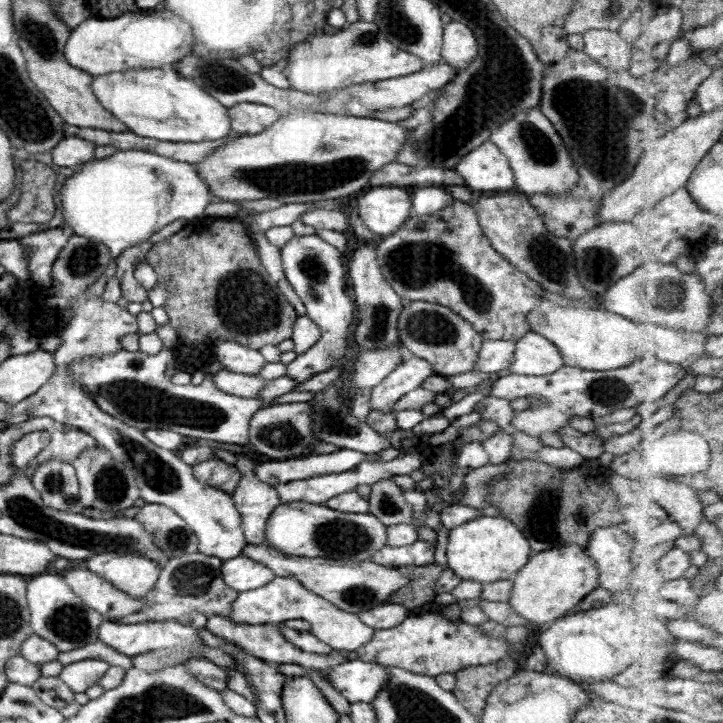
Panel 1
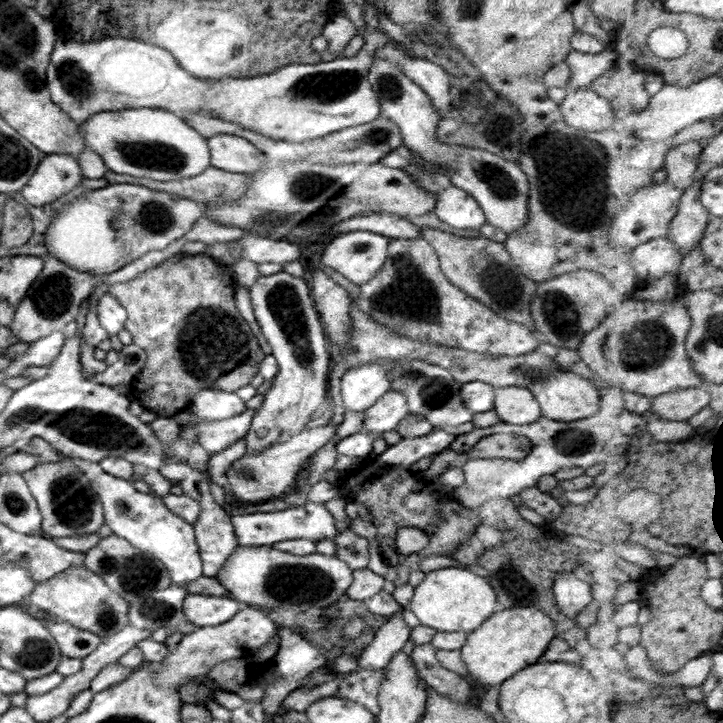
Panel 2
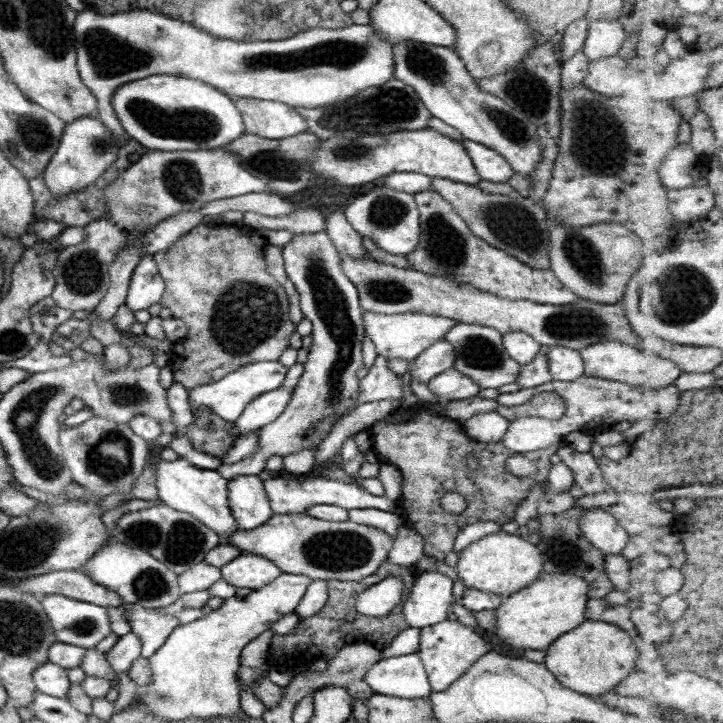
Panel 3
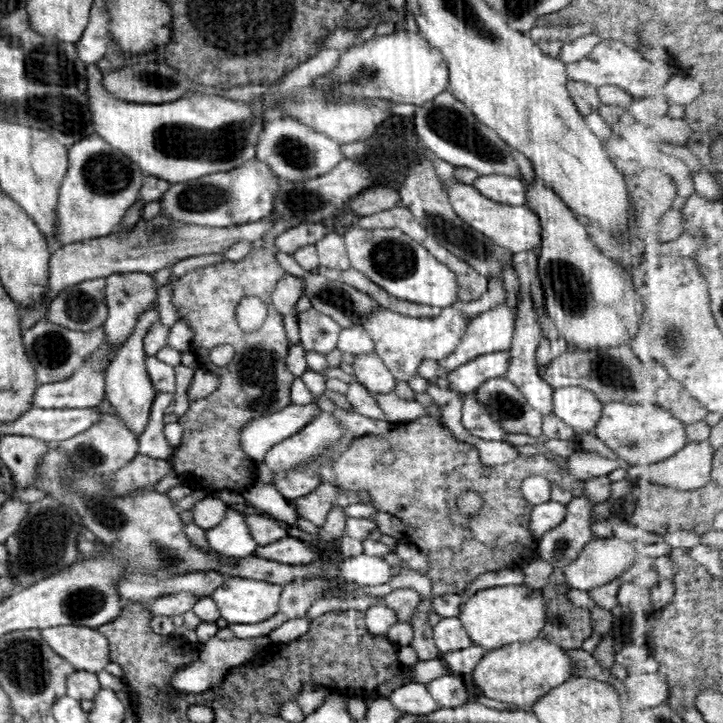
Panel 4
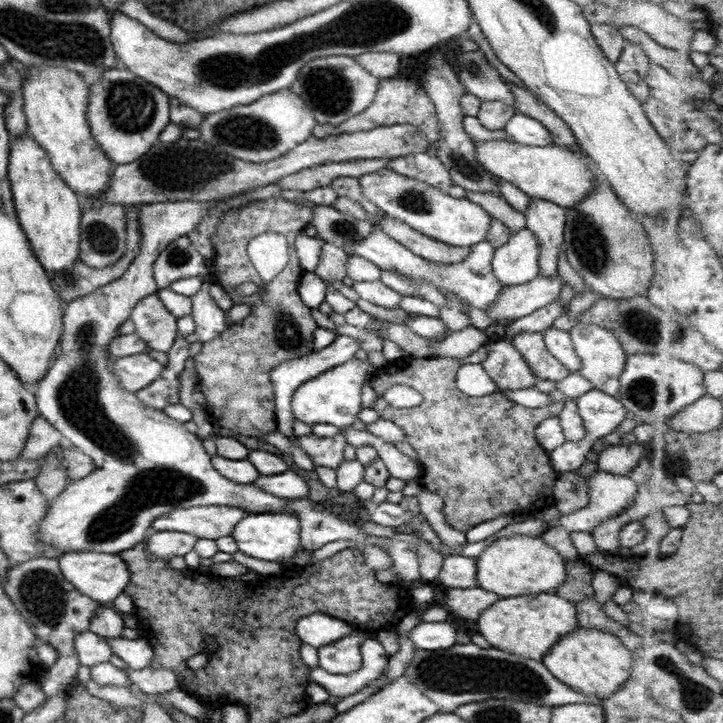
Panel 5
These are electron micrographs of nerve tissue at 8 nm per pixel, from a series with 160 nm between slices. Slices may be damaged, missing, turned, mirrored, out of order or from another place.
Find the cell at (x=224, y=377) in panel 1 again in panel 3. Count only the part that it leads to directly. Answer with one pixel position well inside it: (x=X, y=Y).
(x=263, y=411)

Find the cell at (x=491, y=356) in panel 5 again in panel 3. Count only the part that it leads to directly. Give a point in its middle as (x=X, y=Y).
(x=449, y=385)

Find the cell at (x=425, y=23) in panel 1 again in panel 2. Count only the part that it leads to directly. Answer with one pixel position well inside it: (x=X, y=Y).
(x=500, y=188)

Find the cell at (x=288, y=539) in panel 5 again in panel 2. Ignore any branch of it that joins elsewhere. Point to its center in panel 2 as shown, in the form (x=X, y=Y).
(x=203, y=610)

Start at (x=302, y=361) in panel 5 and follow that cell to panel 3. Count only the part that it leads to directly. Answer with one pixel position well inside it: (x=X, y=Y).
(x=227, y=398)

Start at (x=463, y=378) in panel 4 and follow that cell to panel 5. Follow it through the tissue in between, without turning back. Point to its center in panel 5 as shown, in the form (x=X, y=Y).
(x=515, y=301)

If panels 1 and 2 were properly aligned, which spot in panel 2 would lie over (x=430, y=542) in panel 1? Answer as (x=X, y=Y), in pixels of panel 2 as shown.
(x=389, y=584)

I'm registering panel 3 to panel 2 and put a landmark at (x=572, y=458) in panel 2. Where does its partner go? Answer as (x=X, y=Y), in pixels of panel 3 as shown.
(x=608, y=410)

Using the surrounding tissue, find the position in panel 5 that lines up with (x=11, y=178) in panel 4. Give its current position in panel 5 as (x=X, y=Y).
(x=35, y=105)

